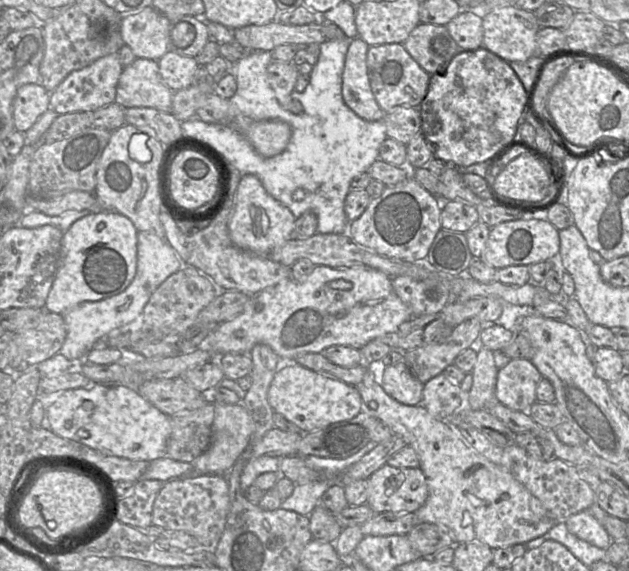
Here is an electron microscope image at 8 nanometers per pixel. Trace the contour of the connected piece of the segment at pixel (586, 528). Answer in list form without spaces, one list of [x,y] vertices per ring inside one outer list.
[[[581,511],[565,520],[568,531],[598,548],[607,549],[612,543],[603,525],[588,511]]]

